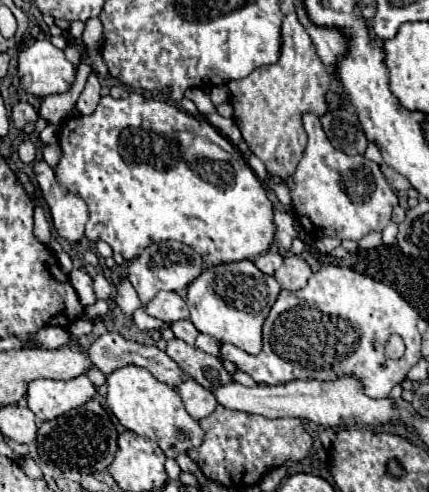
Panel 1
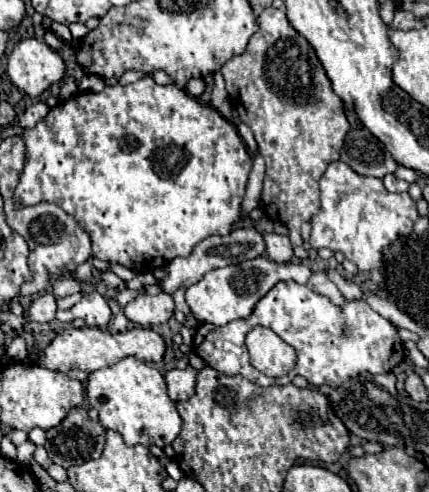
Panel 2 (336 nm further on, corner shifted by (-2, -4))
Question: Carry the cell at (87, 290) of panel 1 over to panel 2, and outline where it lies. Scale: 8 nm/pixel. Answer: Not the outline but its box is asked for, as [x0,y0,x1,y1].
[55,292,111,328]

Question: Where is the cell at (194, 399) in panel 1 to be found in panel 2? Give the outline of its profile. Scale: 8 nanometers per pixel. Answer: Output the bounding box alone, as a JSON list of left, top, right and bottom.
[165,366,197,402]

